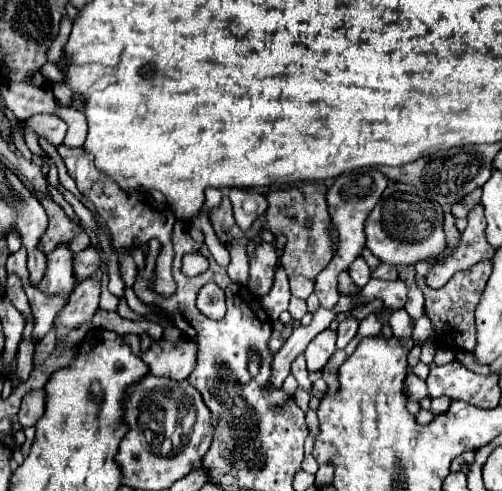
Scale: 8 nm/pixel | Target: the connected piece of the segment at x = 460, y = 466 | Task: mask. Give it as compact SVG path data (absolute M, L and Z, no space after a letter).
M466 451L466 453L462 453L460 457L456 457L456 459L452 461L452 471L464 471L464 473L468 473L470 463L474 461L474 453L476 453L476 451Z

